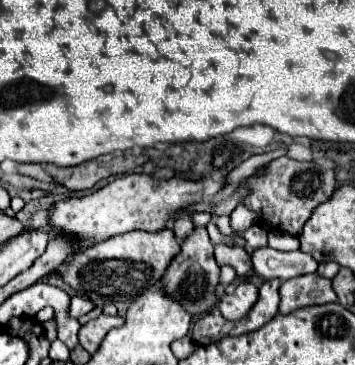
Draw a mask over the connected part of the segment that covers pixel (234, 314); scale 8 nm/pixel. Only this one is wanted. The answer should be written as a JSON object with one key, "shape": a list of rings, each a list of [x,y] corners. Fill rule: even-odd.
{"shape":[[[246,282],[246,284],[238,284],[234,294],[230,294],[230,296],[224,294],[220,298],[218,308],[224,318],[240,320],[240,318],[244,318],[244,314],[250,312],[250,308],[256,304],[256,300],[258,300],[258,288],[252,282]]]}

